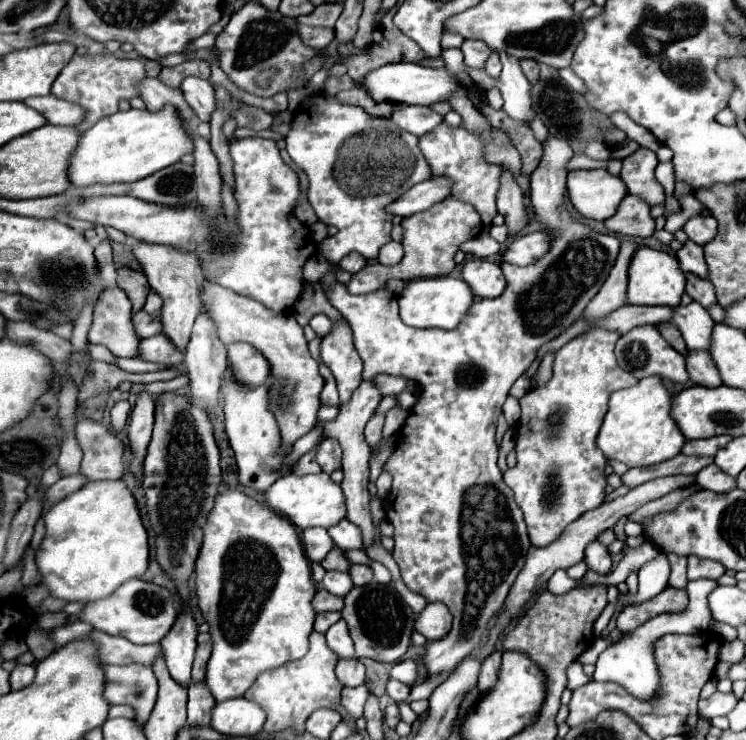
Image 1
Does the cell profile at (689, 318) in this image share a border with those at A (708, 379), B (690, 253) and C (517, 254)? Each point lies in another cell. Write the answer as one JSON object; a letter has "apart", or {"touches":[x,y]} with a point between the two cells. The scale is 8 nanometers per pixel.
{"A":{"touches":[698,349]},"B":"apart","C":"apart"}

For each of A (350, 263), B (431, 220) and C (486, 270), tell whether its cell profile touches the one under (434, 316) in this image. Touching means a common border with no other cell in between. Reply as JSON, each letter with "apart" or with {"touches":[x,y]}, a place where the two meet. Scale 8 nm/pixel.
{"A":"apart","B":{"touches":[426,277]},"C":{"touches":[468,285]}}

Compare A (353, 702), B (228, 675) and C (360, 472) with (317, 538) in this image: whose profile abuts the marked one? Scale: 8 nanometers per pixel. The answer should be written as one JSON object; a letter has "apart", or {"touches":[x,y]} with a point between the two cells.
{"A":"apart","B":{"touches":[302,548]},"C":"apart"}

